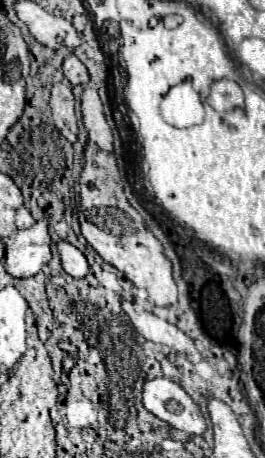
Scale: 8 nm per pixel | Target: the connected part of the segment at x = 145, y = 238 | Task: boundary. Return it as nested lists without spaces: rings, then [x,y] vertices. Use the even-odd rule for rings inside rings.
[[[90,87],[82,95],[82,119],[88,129],[88,145],[84,151],[84,171],[80,175],[80,227],[86,241],[98,251],[98,255],[124,273],[138,289],[146,291],[152,305],[170,307],[178,301],[178,289],[172,277],[172,263],[164,253],[162,243],[148,229],[142,215],[128,203],[112,147],[112,129],[104,119],[102,101],[98,93]]]

